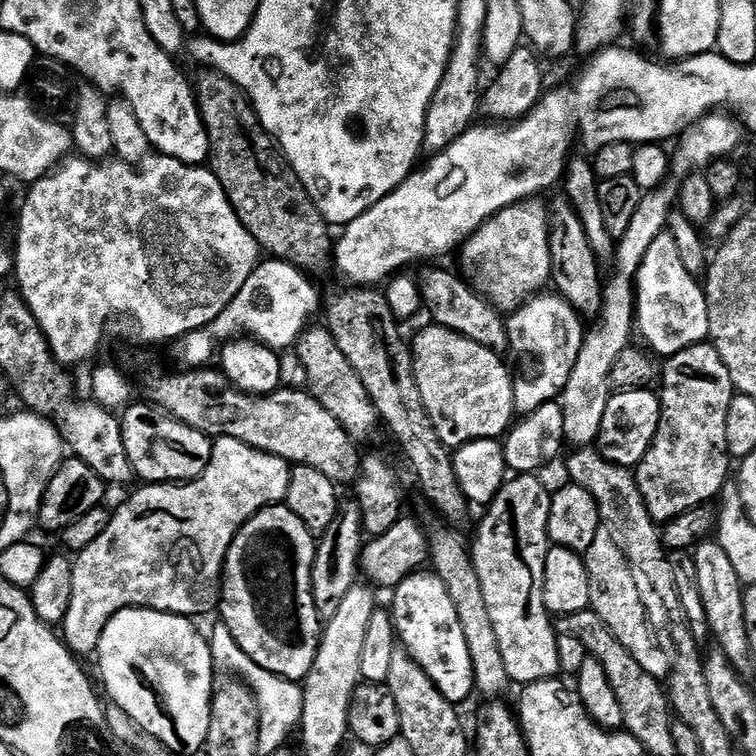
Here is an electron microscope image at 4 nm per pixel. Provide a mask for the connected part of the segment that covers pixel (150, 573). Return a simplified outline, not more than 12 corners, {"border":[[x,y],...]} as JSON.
{"border":[[221,436],[202,476],[145,483],[72,565],[62,639],[127,608],[197,618],[293,465]]}

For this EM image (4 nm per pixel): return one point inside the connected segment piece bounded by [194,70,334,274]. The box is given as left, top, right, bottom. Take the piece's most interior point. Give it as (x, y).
(267, 195)

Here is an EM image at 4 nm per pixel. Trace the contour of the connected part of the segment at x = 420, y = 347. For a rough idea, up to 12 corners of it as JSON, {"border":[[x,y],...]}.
{"border":[[429,323],[411,341],[449,450],[500,440],[516,411],[505,357]]}

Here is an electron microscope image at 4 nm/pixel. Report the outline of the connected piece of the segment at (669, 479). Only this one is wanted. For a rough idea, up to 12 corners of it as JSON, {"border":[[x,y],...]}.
{"border":[[711,342],[662,364],[634,471],[663,526],[728,480],[730,370]]}

